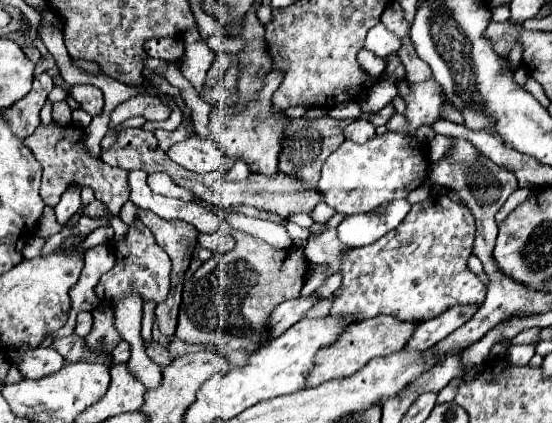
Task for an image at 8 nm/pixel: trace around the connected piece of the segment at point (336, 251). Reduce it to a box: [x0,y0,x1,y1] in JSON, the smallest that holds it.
[304,195,486,323]

